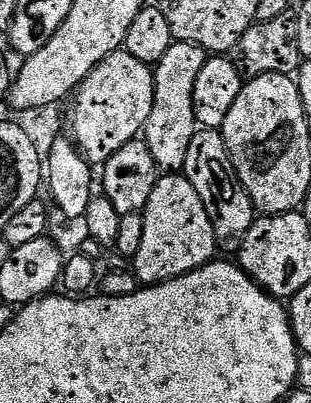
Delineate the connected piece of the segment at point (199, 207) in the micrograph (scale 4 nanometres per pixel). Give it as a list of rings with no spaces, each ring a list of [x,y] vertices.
[[[170,172],[159,177],[141,215],[144,236],[140,240],[140,252],[132,260],[132,269],[142,286],[179,278],[215,261],[218,241],[212,232],[212,220],[208,220],[204,200],[200,200],[196,188],[181,173]]]

